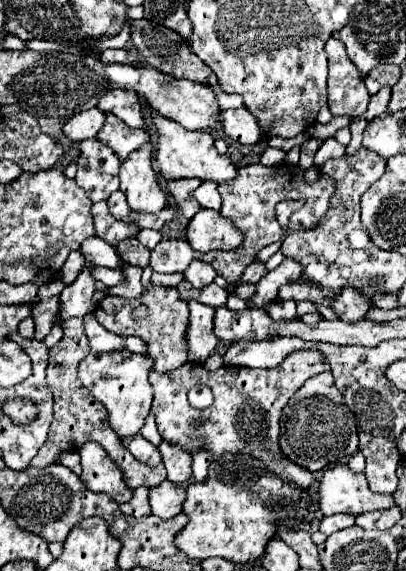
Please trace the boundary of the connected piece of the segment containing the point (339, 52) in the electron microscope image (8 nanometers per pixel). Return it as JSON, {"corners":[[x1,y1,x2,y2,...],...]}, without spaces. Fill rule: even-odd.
{"corners":[[329,39,325,45,329,57,329,99,327,105,333,115,361,117,367,111,369,93,355,65,347,59,343,43]]}

